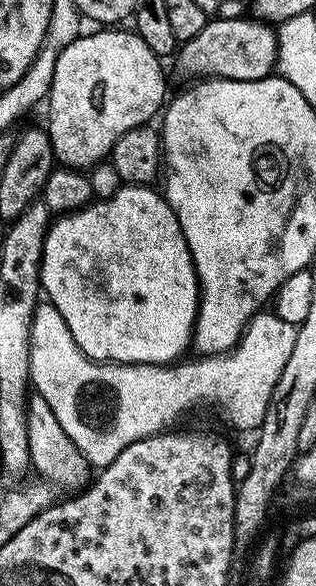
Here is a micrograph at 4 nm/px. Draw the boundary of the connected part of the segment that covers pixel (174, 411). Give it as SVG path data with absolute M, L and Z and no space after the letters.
M43 301L38 304L36 311L33 313L31 335L29 336L30 384L50 404L51 411L59 420L63 431L67 431L71 443L75 443L75 447L79 447L79 451L88 459L90 466L104 467L113 462L115 455L119 455L119 451L123 451L123 447L131 447L131 443L135 443L139 439L147 439L156 435L156 433L168 430L172 426L169 425L172 421L179 420L188 409L197 409L200 405L217 405L218 411L225 416L226 423L234 425L237 429L250 429L250 431L260 429L263 423L263 415L267 415L267 403L271 403L271 391L275 391L275 383L279 383L279 375L283 375L283 367L287 367L287 359L291 356L291 350L295 347L296 334L297 326L291 323L283 323L283 319L279 319L277 314L272 311L262 311L250 321L249 326L245 329L245 334L241 336L240 343L229 350L228 353L216 353L213 357L201 355L196 358L198 361L186 360L184 363L174 363L172 365L114 365L104 361L90 361L89 357L77 346L75 339L71 339L71 331L67 331L67 323L63 323L63 315L59 314L59 311L56 311L55 307L48 301Z

